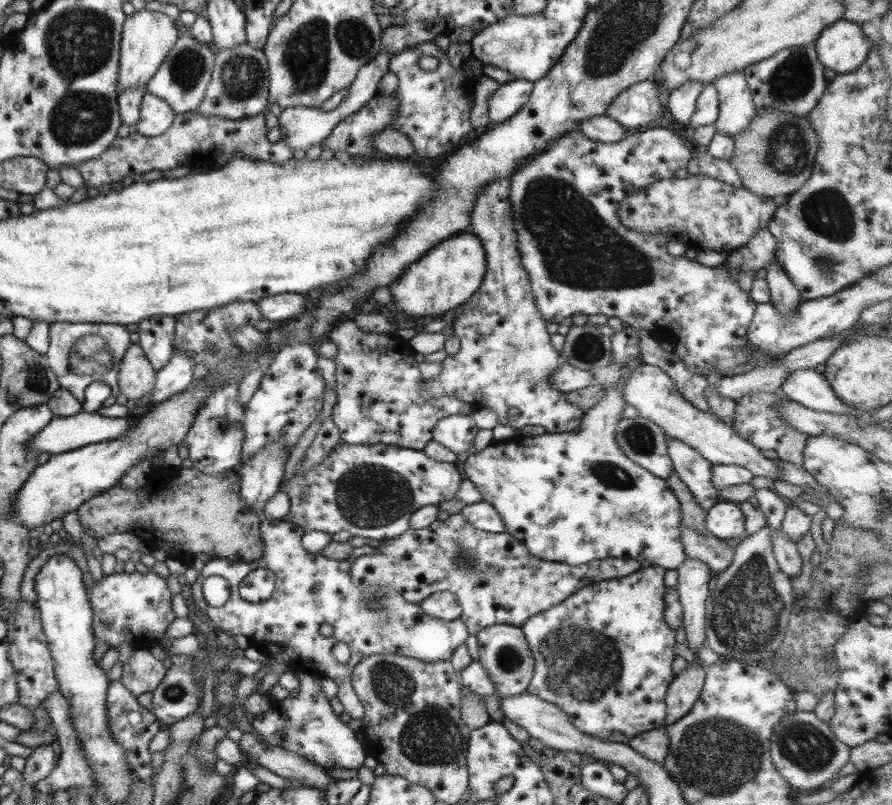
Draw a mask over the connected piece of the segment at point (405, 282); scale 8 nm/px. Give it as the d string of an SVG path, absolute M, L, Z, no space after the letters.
M461 232L434 245L416 261L413 261L387 288L391 291L392 302L409 317L444 316L449 309L463 304L481 284L486 271L485 253L481 241L471 232Z

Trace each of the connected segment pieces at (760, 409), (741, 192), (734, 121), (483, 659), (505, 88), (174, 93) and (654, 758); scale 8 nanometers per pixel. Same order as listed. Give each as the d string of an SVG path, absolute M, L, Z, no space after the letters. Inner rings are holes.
M775 390L774 392L757 392L738 398L734 401L734 418L731 427L738 437L749 441L749 444L752 444L755 448L759 450L774 450L779 460L790 462L795 466L802 466L802 450L809 435L801 434L794 428L787 426L776 415L776 412L772 409L772 404L777 397L778 391Z
M695 174L686 178L657 181L626 196L617 207L618 221L630 231L663 237L666 242L681 242L685 248L723 250L727 254L740 250L759 229L765 229L773 216L776 206L773 197L756 196L743 187L735 188L705 174Z
M731 72L710 83L715 87L718 116L714 123L716 132L732 137L751 124L756 111L742 72Z
M504 624L491 625L481 628L475 635L479 647L478 662L489 675L495 687L497 698L520 695L522 692L526 692L528 682L534 672L534 661L521 629Z
M513 79L513 82L501 84L499 88L489 94L487 100L487 119L490 128L505 122L519 112L519 108L529 98L533 84L525 80Z
M189 35L179 37L161 63L161 67L157 69L157 73L147 83L146 92L164 100L171 111L175 112L175 115L196 111L211 79L214 62L213 51L210 44L201 44Z
M665 726L643 732L627 742L627 745L643 758L663 767L668 753L668 732Z

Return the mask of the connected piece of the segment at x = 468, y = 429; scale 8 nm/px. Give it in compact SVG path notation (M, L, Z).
M466 414L440 418L431 428L431 441L438 442L456 455L468 450L478 428Z

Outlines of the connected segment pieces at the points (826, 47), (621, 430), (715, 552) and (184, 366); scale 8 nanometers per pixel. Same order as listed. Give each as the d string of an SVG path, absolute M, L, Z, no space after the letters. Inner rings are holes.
M843 18L824 28L812 44L819 63L836 74L853 72L873 48L858 24Z
M639 414L621 419L617 423L615 437L617 446L630 461L663 480L672 474L667 436L650 420L641 418Z
M679 524L679 542L687 559L697 560L707 565L709 571L717 574L723 572L733 560L733 546L729 547L729 544L709 533L705 535L695 533L681 524Z
M174 349L168 364L156 371L156 383L150 393L150 404L155 404L180 393L193 380L194 362L185 351Z

